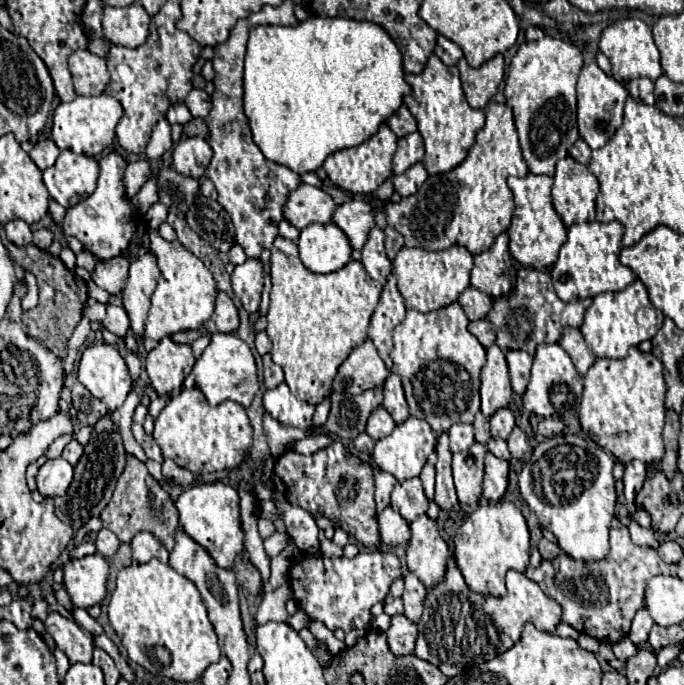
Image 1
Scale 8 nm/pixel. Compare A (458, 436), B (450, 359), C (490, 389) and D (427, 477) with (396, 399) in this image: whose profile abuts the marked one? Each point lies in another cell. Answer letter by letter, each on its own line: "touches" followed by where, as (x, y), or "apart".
A: apart
B: touches (403, 391)
C: apart
D: apart

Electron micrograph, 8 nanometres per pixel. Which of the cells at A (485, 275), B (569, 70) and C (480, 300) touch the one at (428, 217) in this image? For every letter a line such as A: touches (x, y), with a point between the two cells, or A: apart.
A: touches (491, 244)
B: touches (518, 136)
C: apart

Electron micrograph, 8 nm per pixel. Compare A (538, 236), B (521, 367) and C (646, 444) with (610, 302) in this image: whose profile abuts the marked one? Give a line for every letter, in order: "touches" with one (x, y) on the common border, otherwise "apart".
A: apart
B: apart
C: touches (617, 358)

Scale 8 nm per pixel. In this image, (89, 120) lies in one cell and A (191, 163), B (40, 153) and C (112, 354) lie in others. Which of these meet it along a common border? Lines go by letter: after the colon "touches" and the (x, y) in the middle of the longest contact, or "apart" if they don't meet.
A: apart
B: touches (55, 143)
C: apart

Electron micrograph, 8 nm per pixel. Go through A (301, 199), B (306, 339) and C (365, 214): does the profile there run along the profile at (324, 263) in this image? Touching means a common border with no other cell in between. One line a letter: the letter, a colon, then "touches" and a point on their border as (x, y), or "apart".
A: touches (316, 222)
B: touches (314, 271)
C: touches (344, 234)

